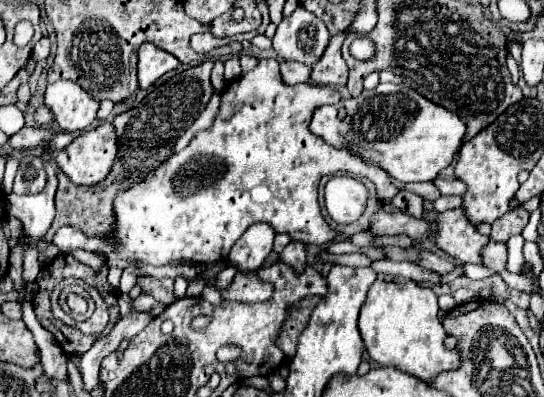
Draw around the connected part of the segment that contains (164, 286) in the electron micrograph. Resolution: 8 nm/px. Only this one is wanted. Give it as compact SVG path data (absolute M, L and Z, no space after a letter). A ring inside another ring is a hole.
M142 278L138 282L138 286L142 288L144 294L150 294L154 296L156 300L160 300L162 304L172 304L172 300L176 298L174 292L172 292L172 280L170 278L162 278L162 280L156 280L156 278Z

